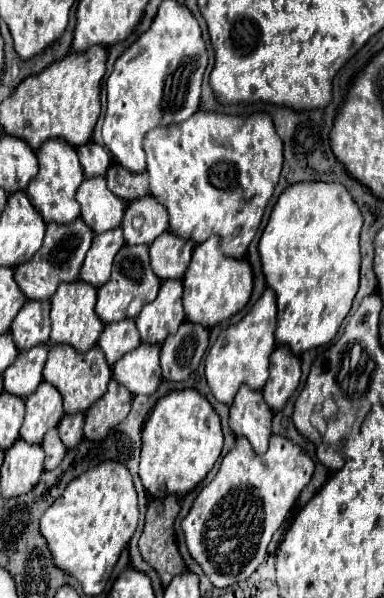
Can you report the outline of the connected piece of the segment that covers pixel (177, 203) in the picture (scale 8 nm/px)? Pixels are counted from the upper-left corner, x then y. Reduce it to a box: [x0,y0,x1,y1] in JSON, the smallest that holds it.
[144,110,282,258]

